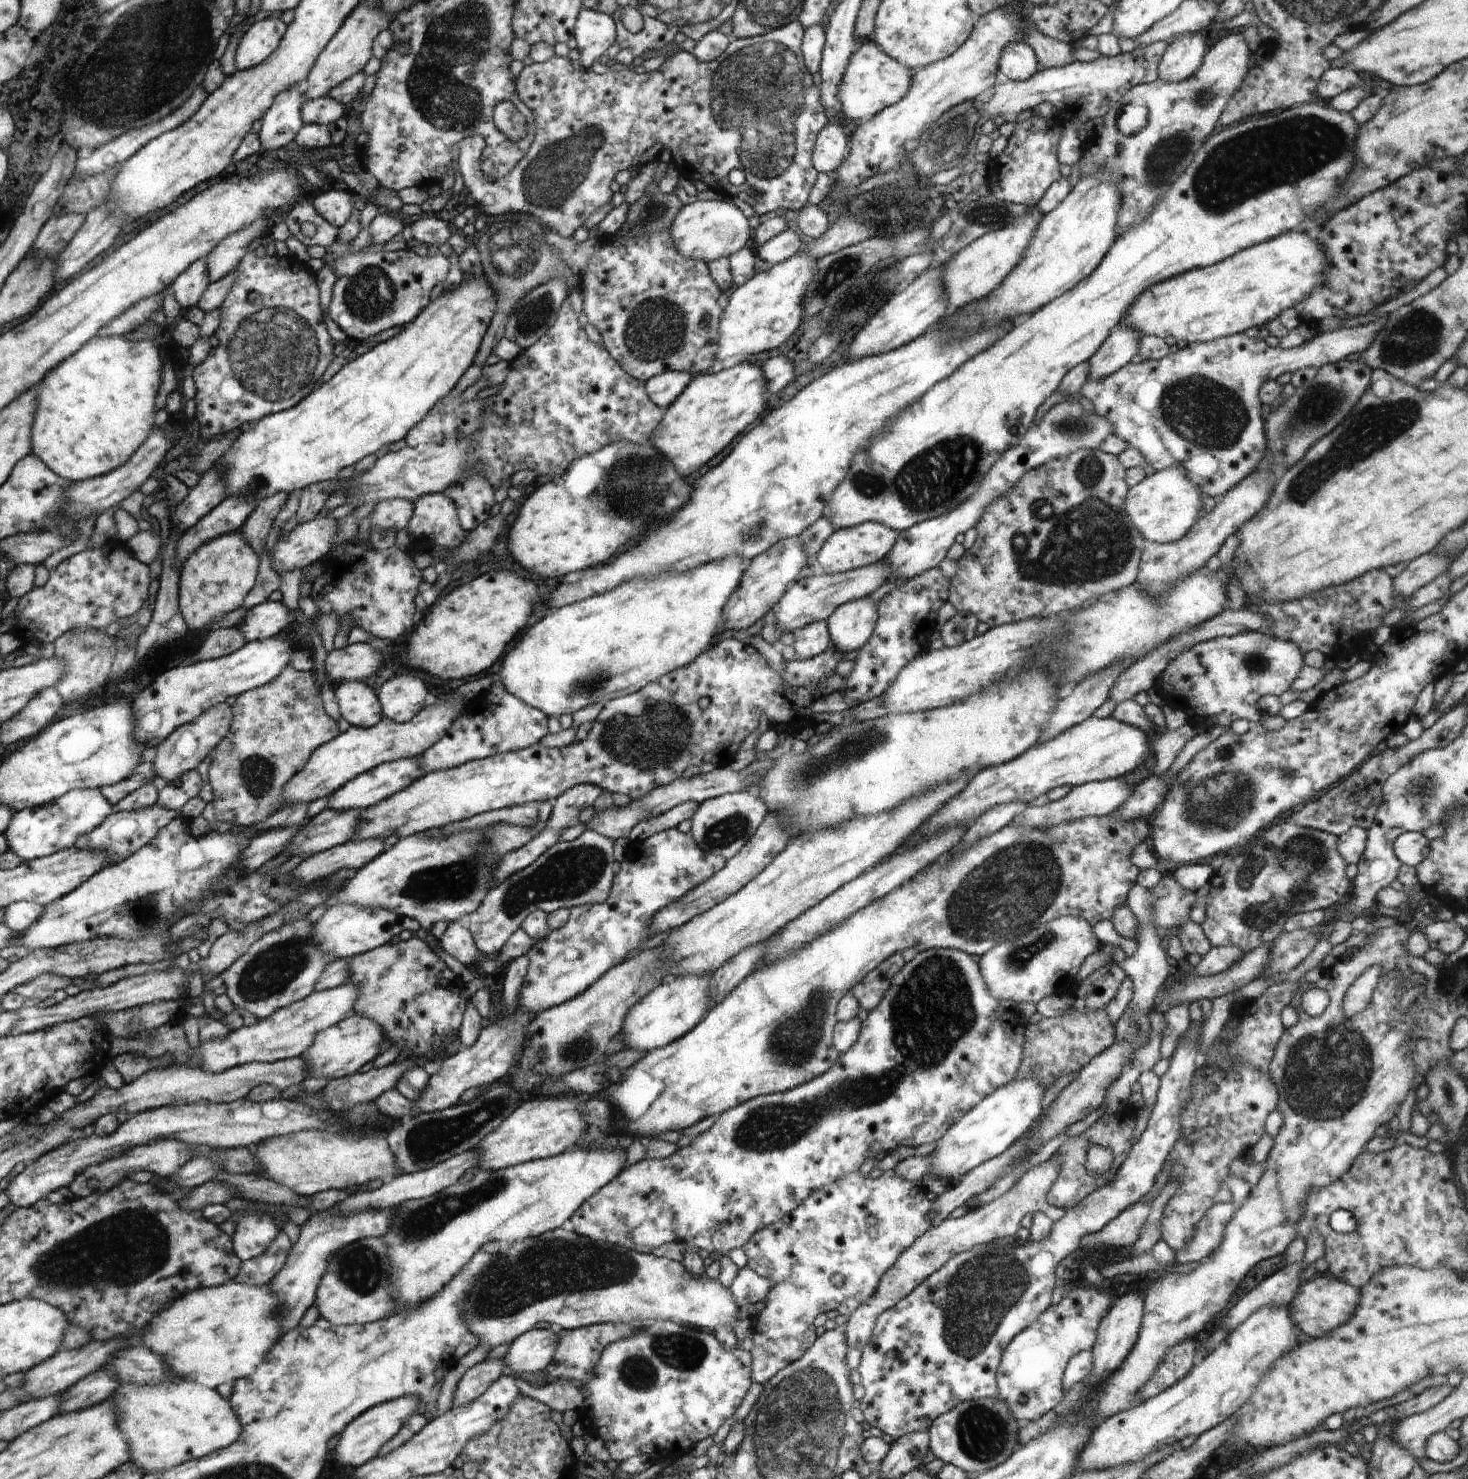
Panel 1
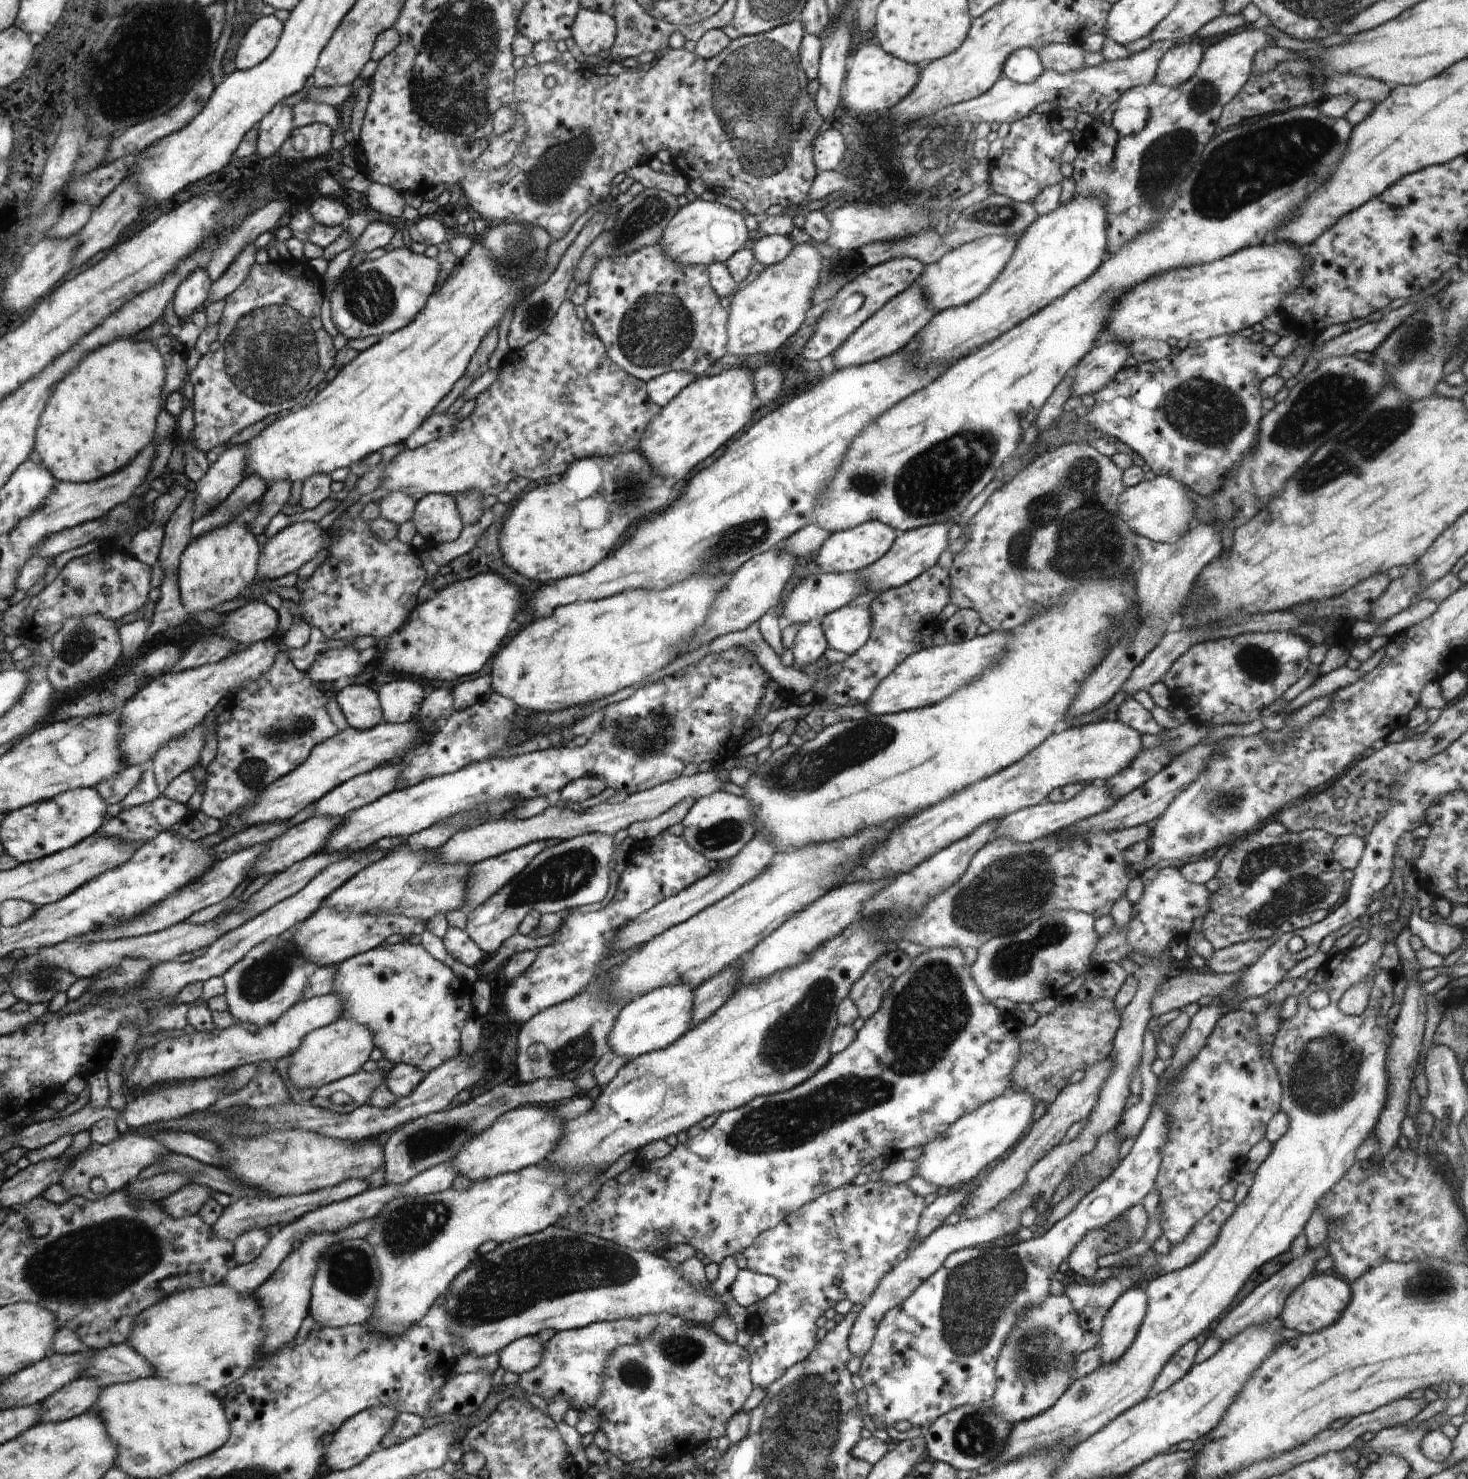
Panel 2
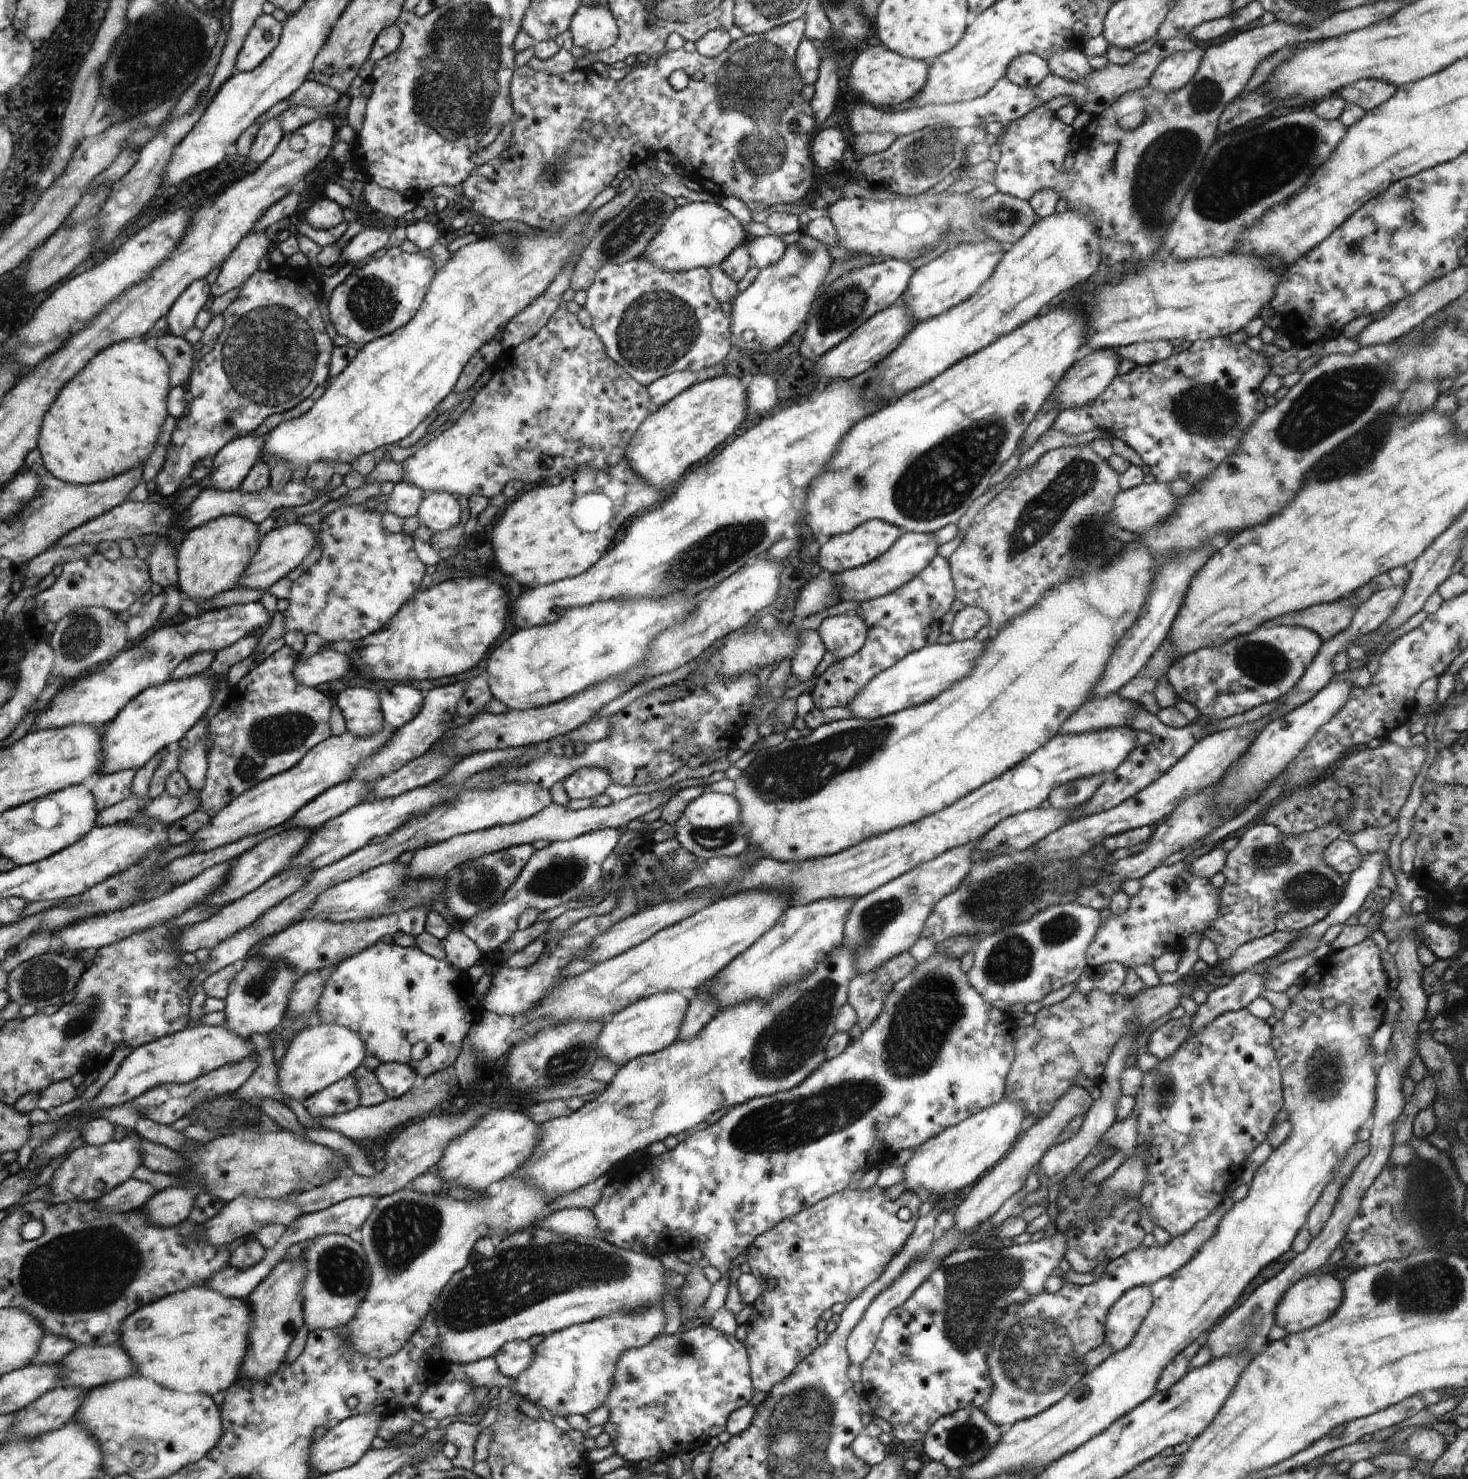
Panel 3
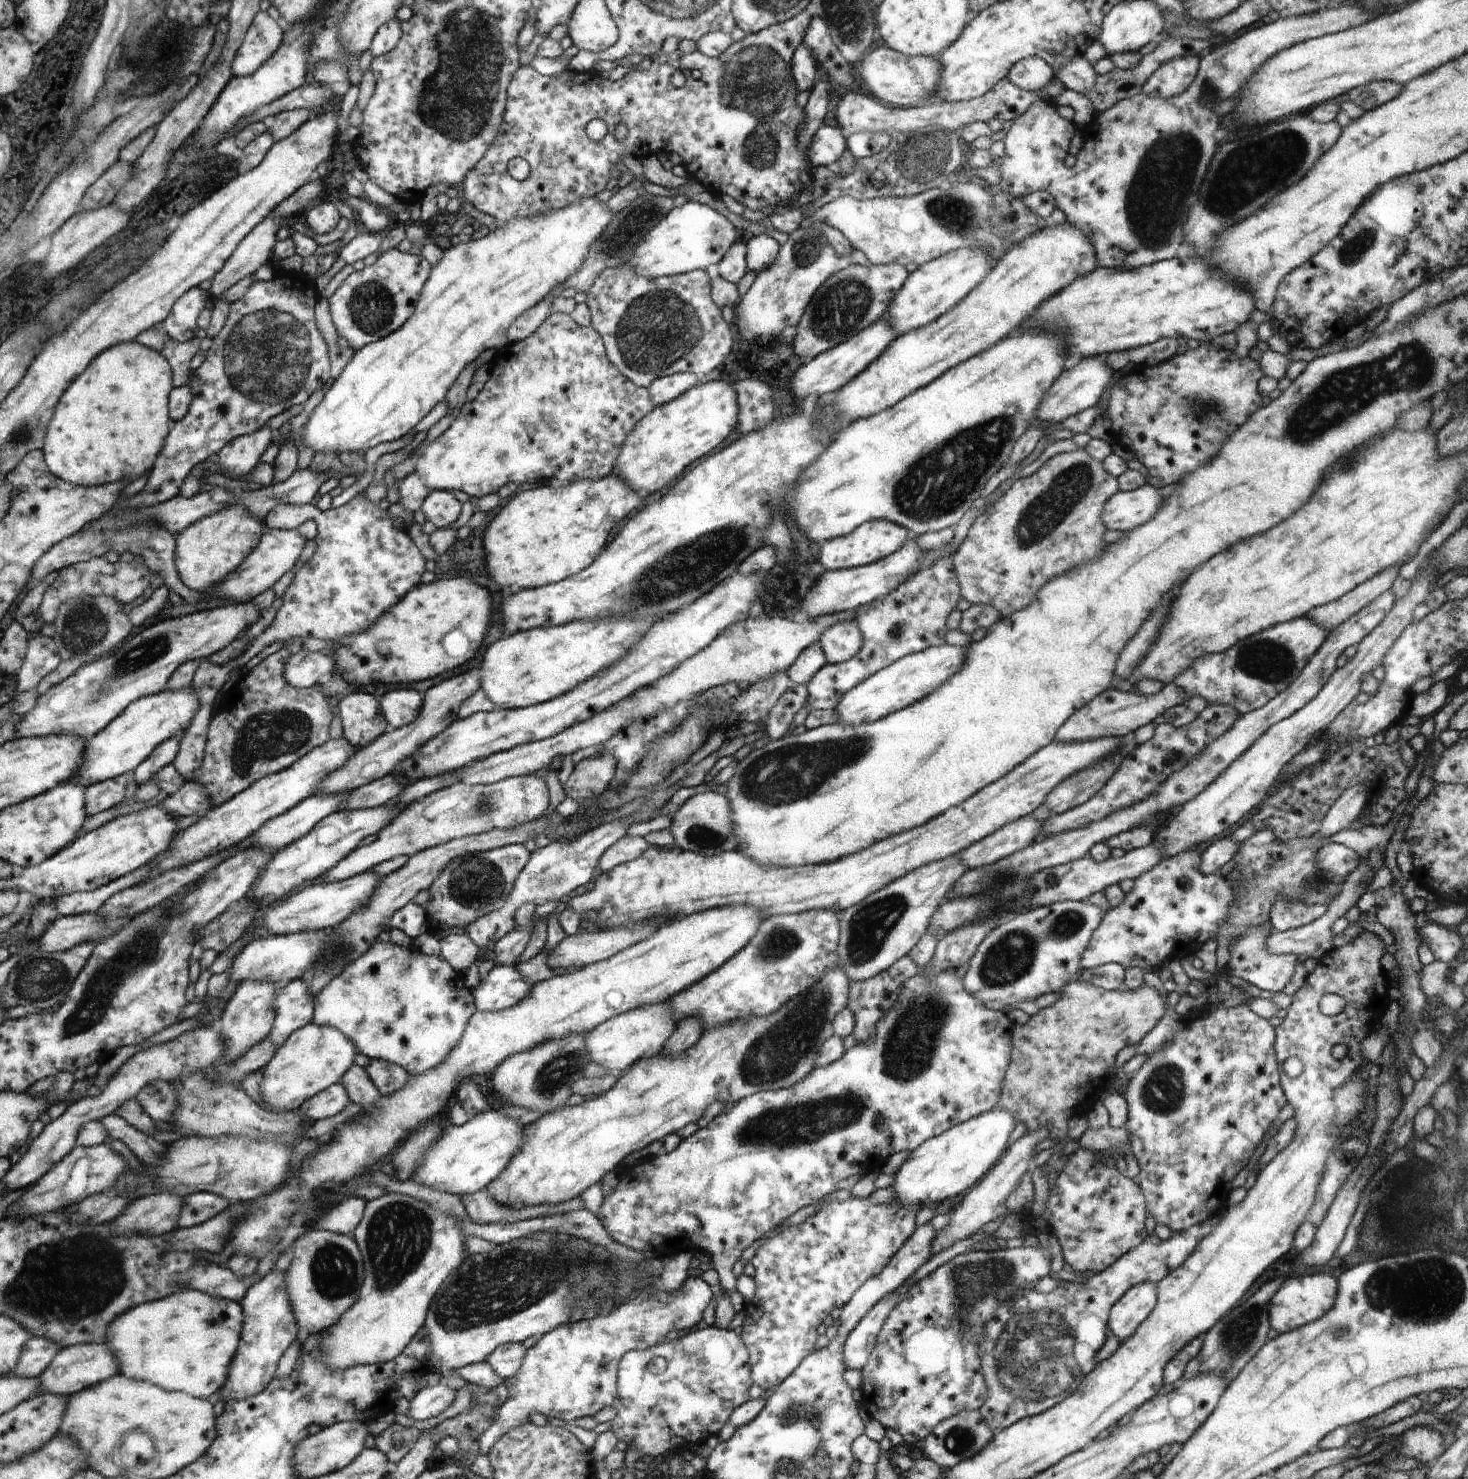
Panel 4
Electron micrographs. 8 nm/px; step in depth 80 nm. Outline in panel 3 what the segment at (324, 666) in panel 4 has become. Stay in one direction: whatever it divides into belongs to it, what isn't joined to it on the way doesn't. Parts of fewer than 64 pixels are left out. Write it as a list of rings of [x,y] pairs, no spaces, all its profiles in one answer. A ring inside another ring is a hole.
[[[321,648],[312,656],[300,660],[298,658],[294,676],[300,684],[310,687],[344,679],[346,672],[353,673],[351,657],[354,661],[354,655],[345,655],[329,648]]]

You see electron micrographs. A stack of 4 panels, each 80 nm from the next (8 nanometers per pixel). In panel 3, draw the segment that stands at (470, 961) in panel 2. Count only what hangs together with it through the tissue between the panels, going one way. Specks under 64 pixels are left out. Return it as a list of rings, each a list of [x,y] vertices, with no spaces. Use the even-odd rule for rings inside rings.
[[[461,930],[451,931],[446,938],[442,939],[445,948],[445,958],[455,967],[462,971],[468,971],[470,966],[476,965],[480,958],[478,946]]]

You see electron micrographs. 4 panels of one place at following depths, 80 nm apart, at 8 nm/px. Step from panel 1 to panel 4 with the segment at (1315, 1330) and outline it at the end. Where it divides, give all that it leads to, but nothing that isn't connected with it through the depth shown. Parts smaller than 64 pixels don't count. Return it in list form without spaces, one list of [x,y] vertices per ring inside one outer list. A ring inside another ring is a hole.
[[[1300,1272],[1292,1278],[1286,1278],[1269,1300],[1270,1326],[1282,1334],[1314,1322],[1332,1308],[1336,1295],[1337,1280],[1327,1273],[1302,1276]]]

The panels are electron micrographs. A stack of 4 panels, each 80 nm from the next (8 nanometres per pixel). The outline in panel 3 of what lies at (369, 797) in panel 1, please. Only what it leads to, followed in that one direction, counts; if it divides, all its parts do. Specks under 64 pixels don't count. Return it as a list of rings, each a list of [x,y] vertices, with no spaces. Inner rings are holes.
[[[346,781],[321,792],[312,802],[306,803],[288,822],[290,828],[310,831],[321,827],[324,822],[346,812],[358,803],[366,802],[365,798],[371,793],[372,783]]]

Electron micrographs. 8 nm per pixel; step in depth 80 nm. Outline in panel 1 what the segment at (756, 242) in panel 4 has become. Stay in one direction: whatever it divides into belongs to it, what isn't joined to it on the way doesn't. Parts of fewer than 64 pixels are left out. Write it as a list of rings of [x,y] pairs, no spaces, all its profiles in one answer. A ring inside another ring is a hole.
[[[788,229],[763,242],[755,251],[757,258],[767,262],[771,267],[796,255],[800,248],[803,248],[802,241],[794,229]]]

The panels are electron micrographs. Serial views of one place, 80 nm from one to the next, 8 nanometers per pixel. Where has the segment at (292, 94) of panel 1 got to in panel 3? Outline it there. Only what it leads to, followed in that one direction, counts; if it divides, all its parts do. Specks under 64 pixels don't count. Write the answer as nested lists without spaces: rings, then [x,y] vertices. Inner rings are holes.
[[[270,114],[267,115],[262,119],[262,126],[249,148],[247,157],[252,162],[261,165],[273,154],[283,138],[284,128],[282,128],[281,122],[277,118],[271,117]]]

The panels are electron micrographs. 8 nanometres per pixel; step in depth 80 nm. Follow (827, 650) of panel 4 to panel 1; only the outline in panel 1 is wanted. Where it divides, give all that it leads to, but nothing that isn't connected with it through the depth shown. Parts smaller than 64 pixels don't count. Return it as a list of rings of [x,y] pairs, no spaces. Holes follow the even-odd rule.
[[[869,596],[841,604],[825,620],[832,646],[842,654],[860,650],[870,640],[877,618],[877,602]]]

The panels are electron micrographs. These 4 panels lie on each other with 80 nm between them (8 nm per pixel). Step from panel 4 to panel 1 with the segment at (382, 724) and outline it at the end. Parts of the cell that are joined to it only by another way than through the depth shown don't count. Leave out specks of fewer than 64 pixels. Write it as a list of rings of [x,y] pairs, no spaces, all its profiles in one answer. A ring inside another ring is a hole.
[[[362,680],[341,684],[335,690],[335,696],[342,718],[352,726],[373,727],[384,718],[380,697]]]

